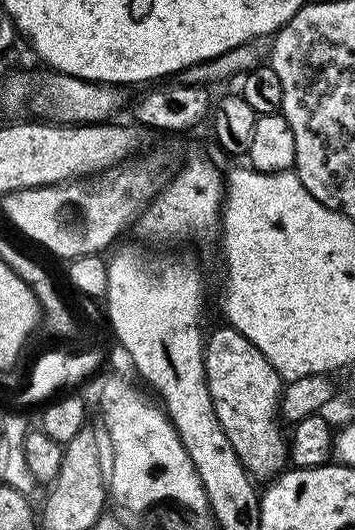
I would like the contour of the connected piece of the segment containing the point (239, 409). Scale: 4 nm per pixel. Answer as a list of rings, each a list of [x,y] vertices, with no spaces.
[[[228,326],[215,329],[210,336],[208,333],[203,351],[205,381],[223,434],[227,434],[231,446],[235,446],[235,454],[239,454],[250,476],[258,481],[276,477],[287,464],[287,440],[284,435],[281,437],[281,428],[277,425],[283,395],[280,374],[255,345]]]

